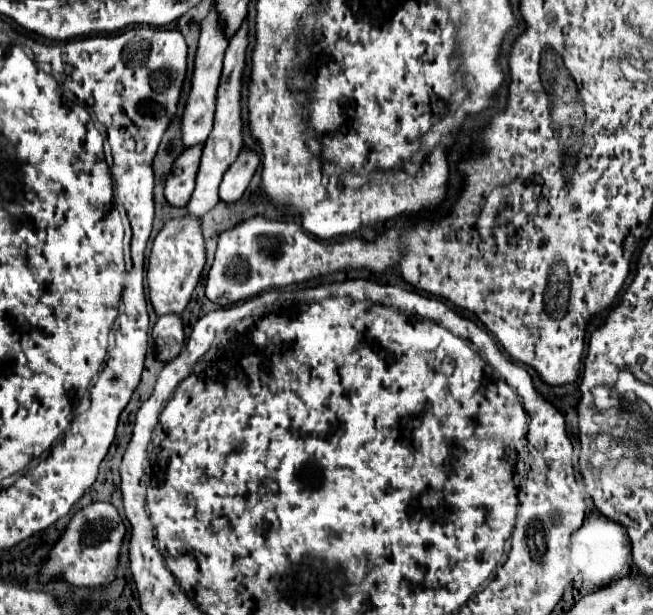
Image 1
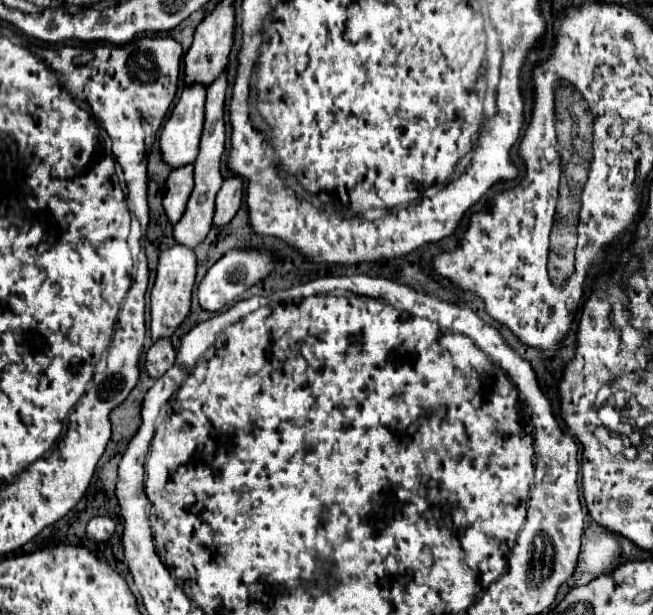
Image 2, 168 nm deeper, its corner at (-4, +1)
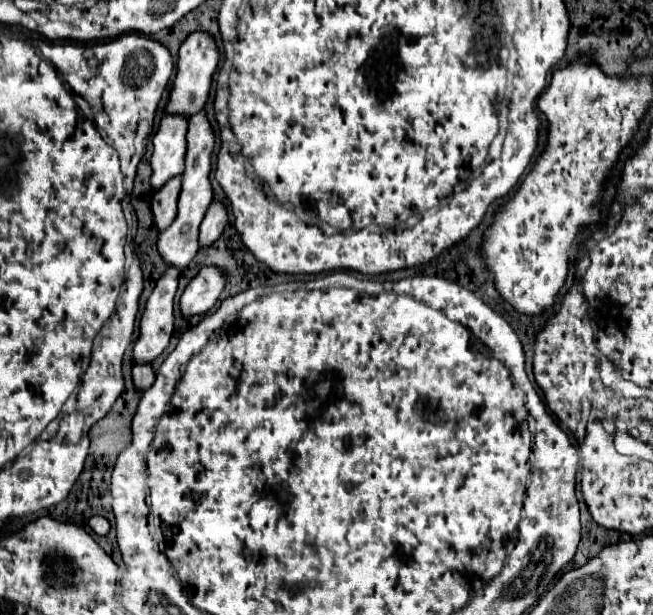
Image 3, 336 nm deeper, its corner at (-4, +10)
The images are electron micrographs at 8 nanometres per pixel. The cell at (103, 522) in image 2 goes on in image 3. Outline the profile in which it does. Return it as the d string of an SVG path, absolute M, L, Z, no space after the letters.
M95 515L89 519L89 527L97 533L97 535L107 535L109 533L109 521L101 515Z

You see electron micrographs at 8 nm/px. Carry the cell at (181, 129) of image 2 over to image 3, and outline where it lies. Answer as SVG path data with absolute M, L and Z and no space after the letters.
M167 113L161 119L161 125L153 137L153 177L151 185L157 191L171 177L179 175L185 169L185 153L187 153L187 125L189 119L181 113Z

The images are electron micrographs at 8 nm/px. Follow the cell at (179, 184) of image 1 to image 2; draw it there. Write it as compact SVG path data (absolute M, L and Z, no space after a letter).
M183 166L179 170L173 170L165 182L165 196L163 196L163 208L171 224L177 224L177 220L183 216L189 194L193 190L193 166Z

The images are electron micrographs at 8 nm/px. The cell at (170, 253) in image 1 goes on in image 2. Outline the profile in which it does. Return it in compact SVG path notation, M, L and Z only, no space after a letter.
M173 246L159 256L159 268L157 268L157 280L151 288L151 340L157 342L161 338L171 338L175 328L185 320L191 306L191 290L195 284L197 274L197 258L191 248L185 246Z

